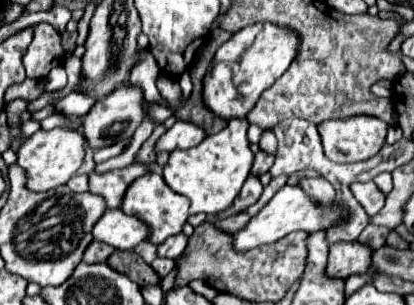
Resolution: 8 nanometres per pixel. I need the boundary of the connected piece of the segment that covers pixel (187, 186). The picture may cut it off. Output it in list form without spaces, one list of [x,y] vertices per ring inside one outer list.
[[[230,119],[222,131],[214,133],[212,137],[206,137],[200,145],[190,147],[186,151],[170,153],[170,159],[162,175],[172,191],[190,199],[190,213],[202,211],[212,215],[228,209],[234,203],[236,195],[242,189],[242,183],[246,181],[252,169],[254,153],[248,147],[250,143],[246,131],[248,131],[246,119]]]

